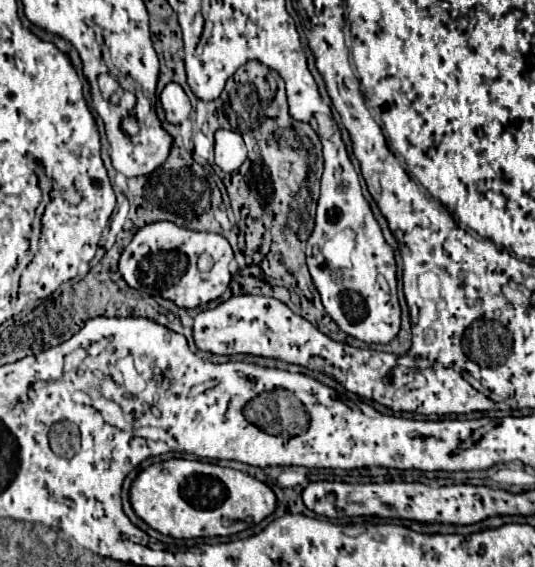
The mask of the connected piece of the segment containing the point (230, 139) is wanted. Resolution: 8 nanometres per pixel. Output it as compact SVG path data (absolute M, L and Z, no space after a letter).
M220 129L215 133L214 160L221 171L231 173L247 159L247 149L242 135L233 130Z

